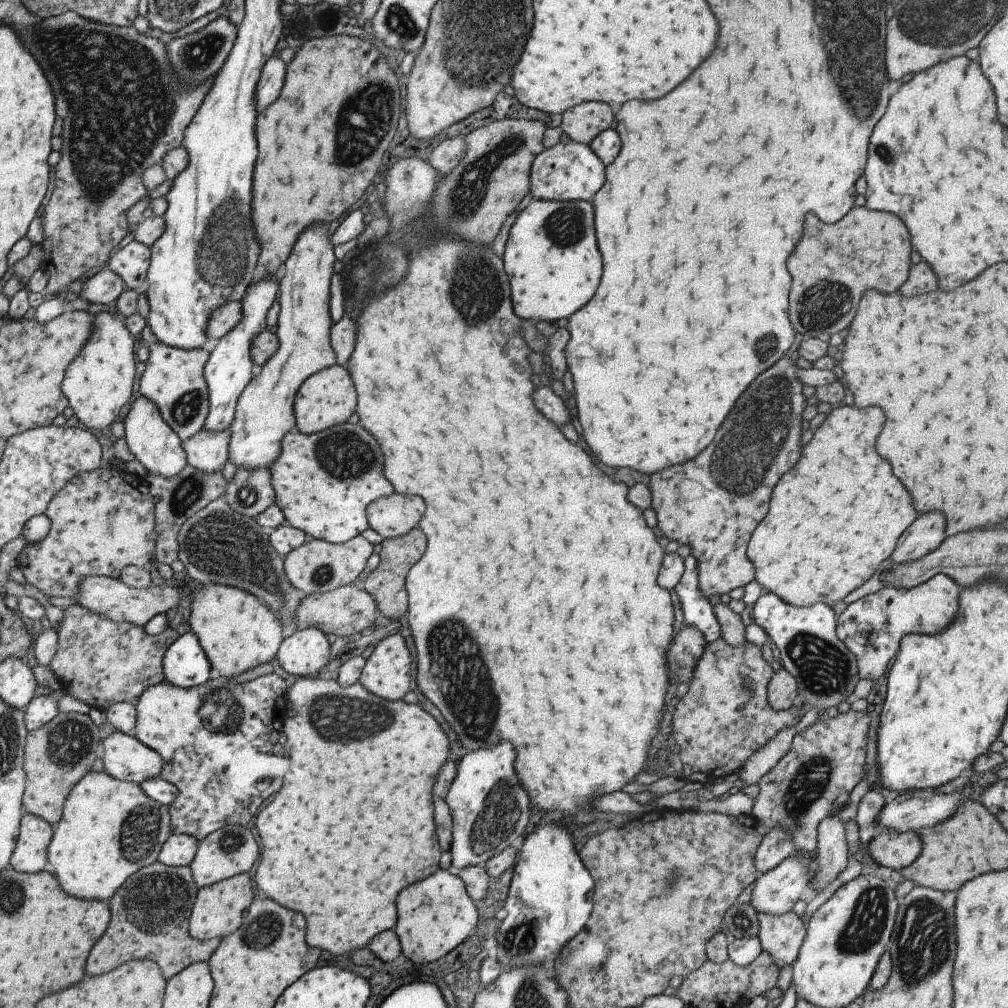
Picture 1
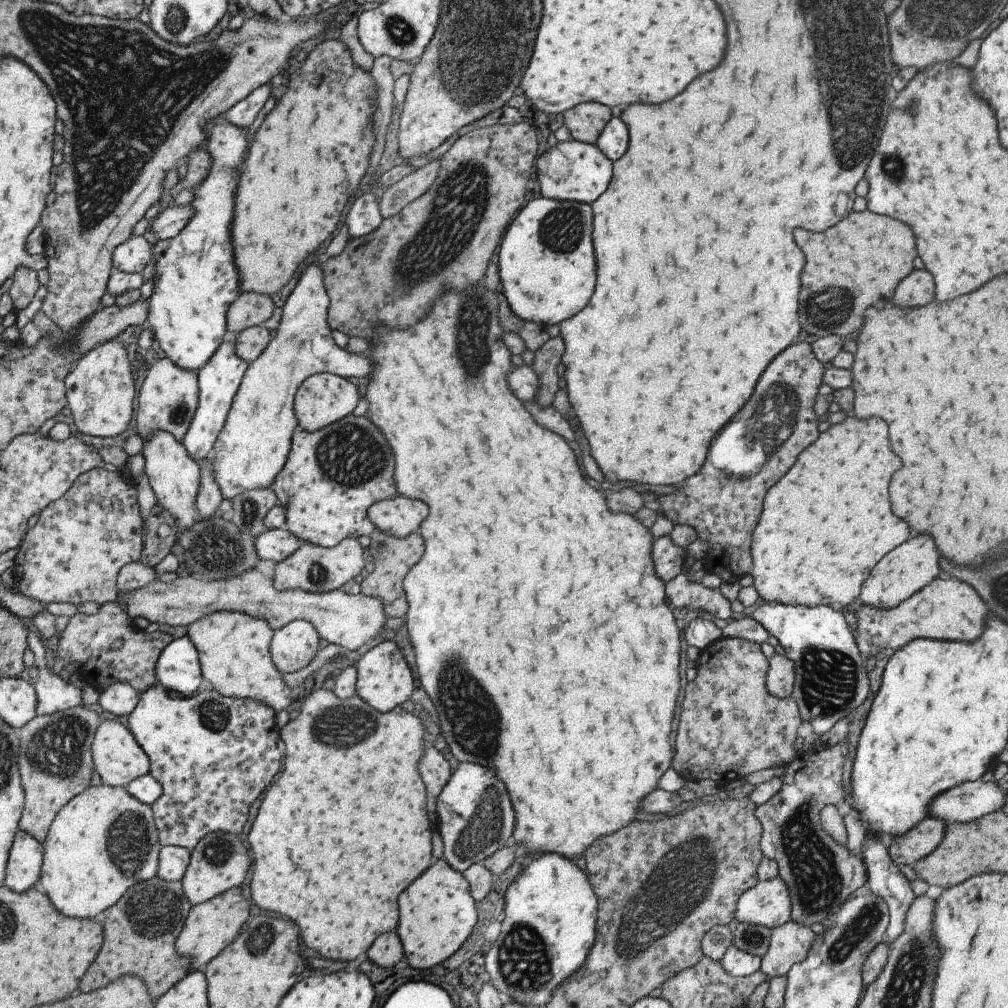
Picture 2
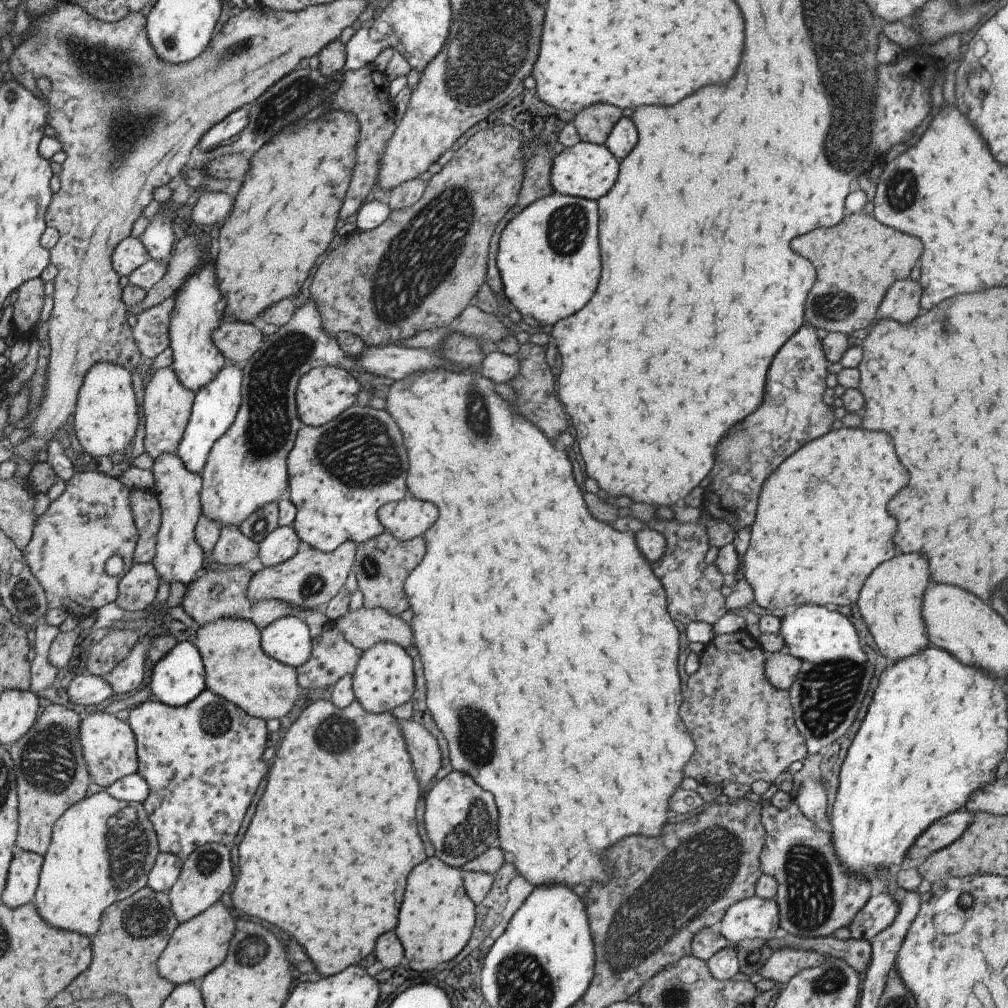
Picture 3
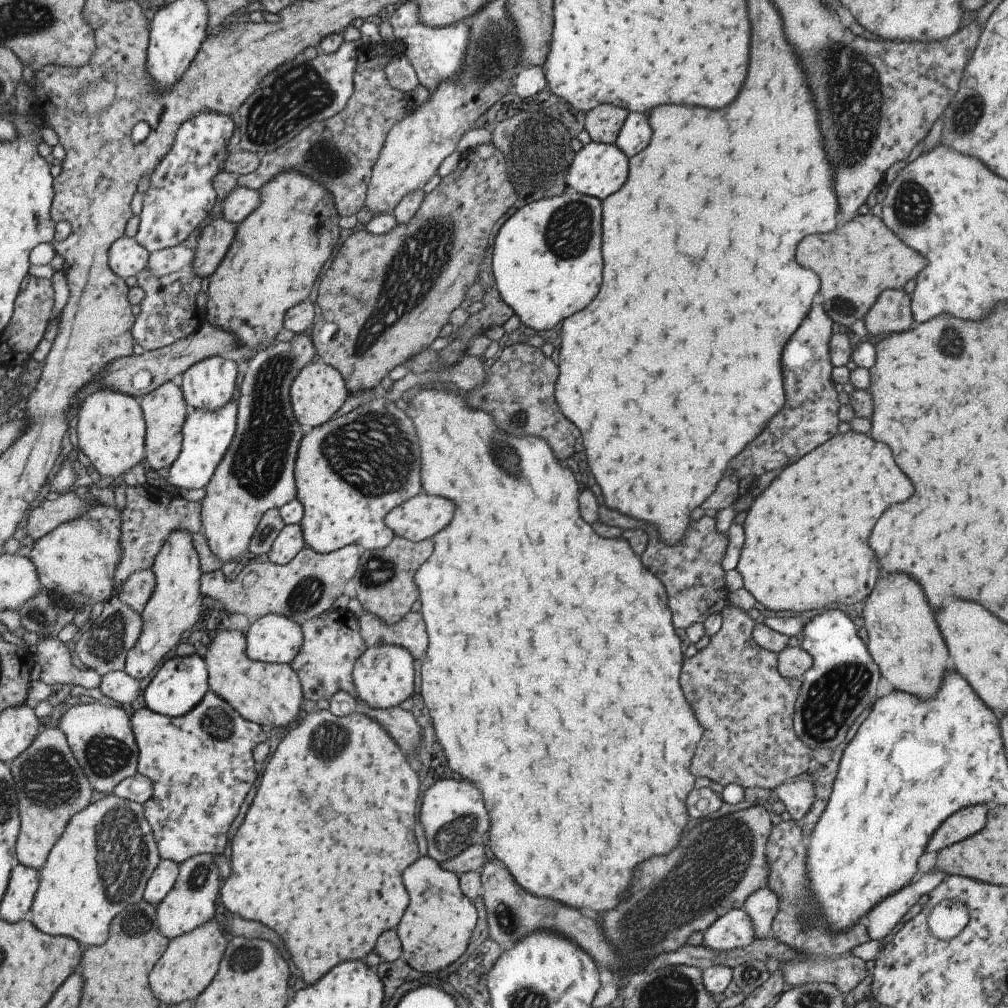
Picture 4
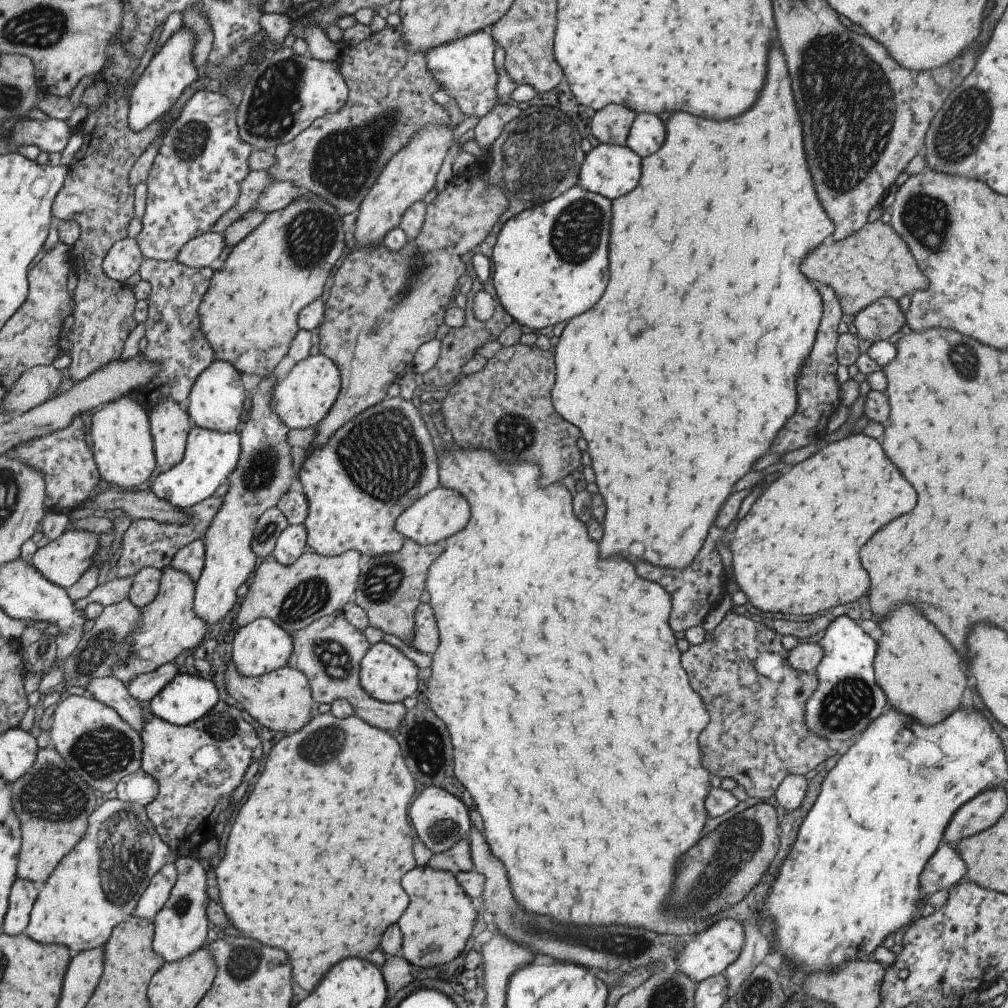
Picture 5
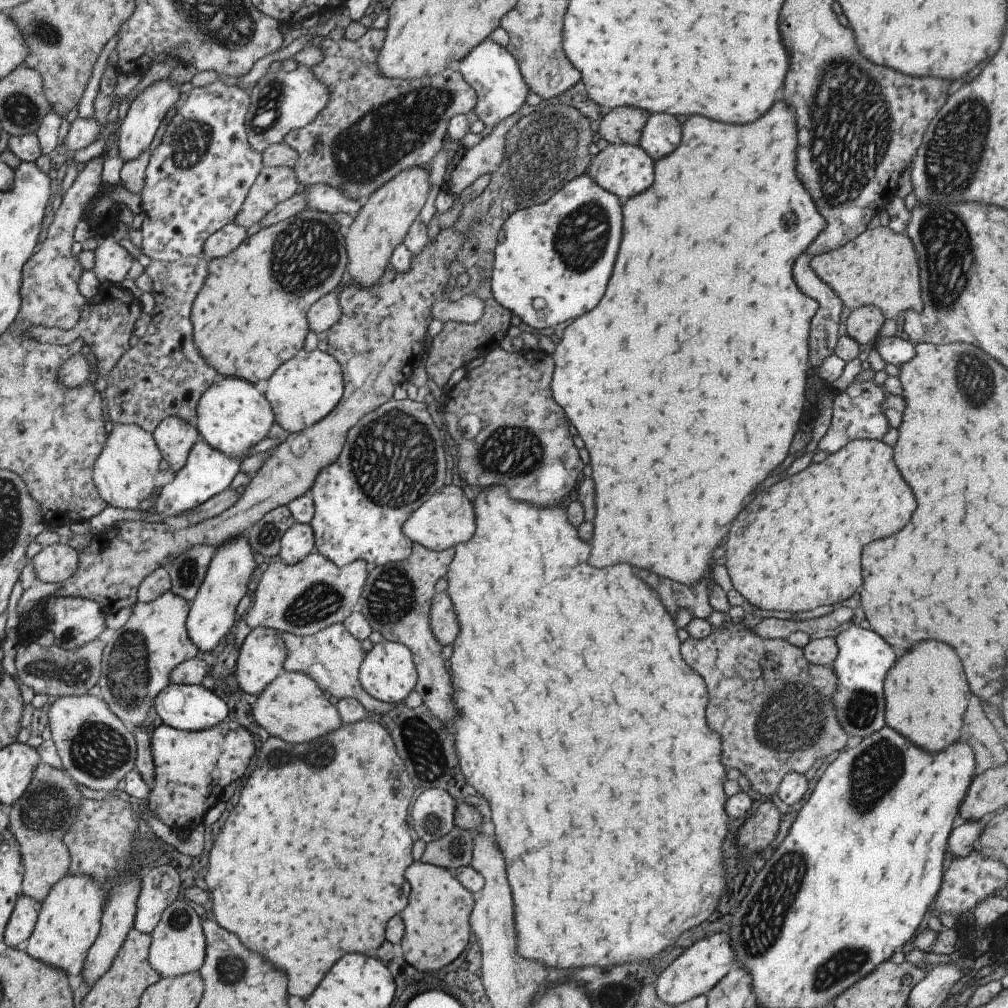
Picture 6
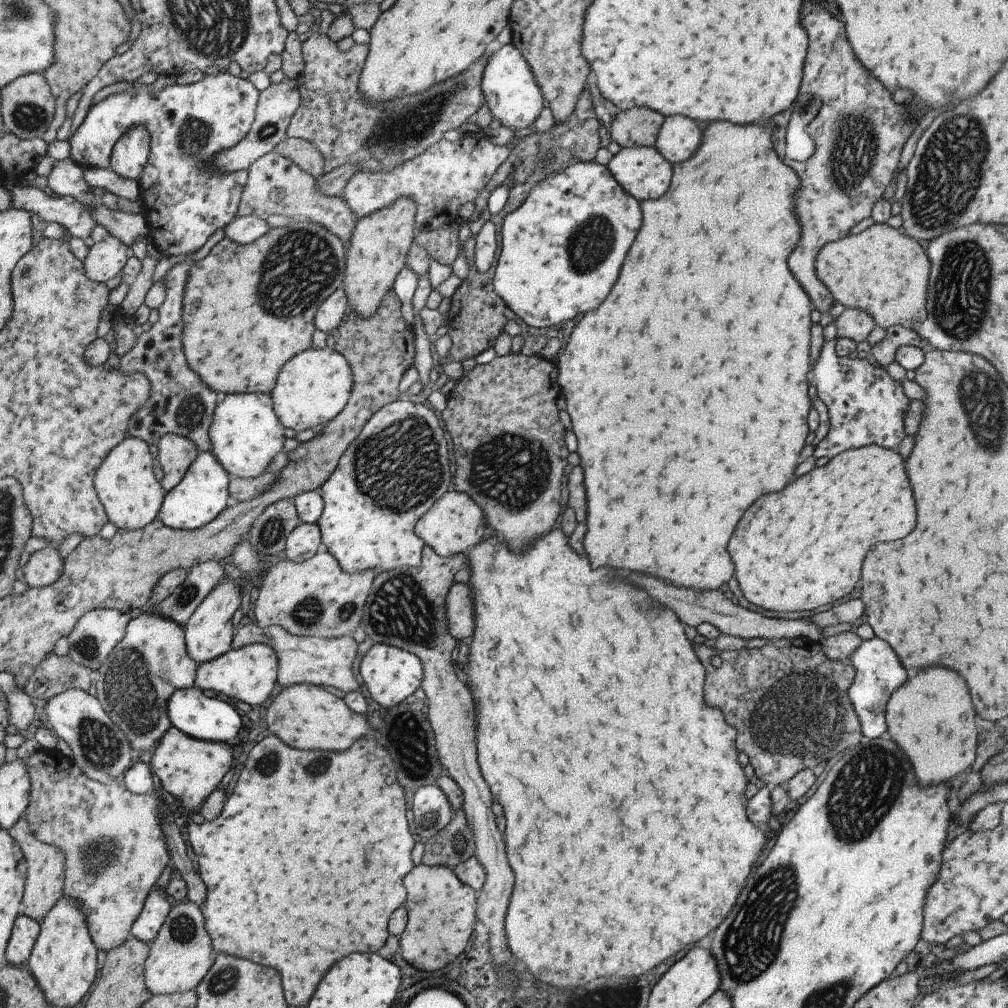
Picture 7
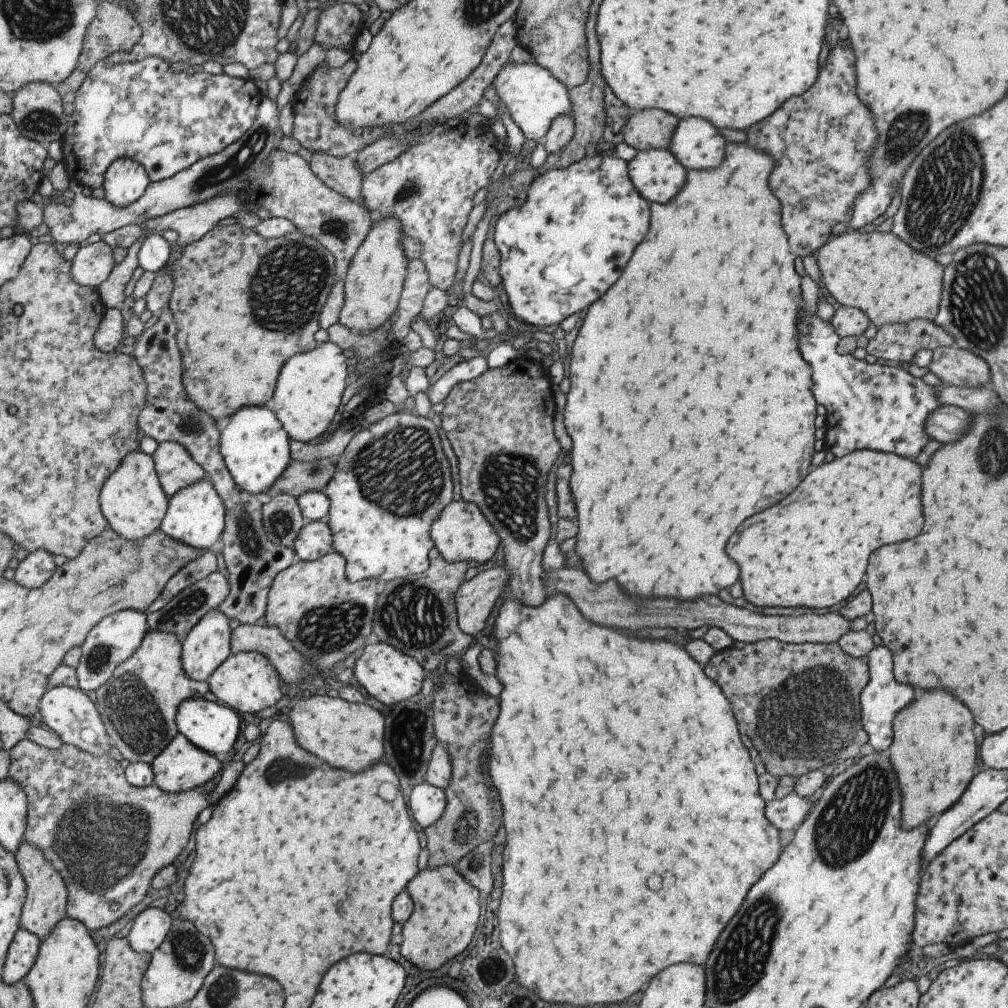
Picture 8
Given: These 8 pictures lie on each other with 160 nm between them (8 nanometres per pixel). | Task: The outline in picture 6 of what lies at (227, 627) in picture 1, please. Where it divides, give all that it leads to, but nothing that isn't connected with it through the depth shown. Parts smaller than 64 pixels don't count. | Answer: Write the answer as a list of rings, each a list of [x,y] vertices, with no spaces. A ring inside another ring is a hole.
[[[283,671],[257,696],[251,714],[269,737],[279,738],[289,744],[305,744],[325,735],[325,732],[333,732],[343,724],[335,704],[329,703],[327,699],[328,696],[321,692],[309,676]]]

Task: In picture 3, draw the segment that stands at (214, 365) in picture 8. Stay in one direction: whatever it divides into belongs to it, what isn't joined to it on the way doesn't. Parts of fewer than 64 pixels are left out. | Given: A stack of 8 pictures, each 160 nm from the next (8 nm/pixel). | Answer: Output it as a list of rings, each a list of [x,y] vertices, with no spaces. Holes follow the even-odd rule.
[[[329,108],[315,120],[309,116],[297,124],[289,124],[273,136],[269,144],[252,154],[247,174],[241,179],[243,184],[234,195],[235,204],[215,241],[213,270],[217,290],[225,302],[222,317],[232,316],[239,322],[255,323],[271,304],[297,294],[317,256],[327,250],[333,238],[337,212],[355,165],[358,124],[355,116]]]

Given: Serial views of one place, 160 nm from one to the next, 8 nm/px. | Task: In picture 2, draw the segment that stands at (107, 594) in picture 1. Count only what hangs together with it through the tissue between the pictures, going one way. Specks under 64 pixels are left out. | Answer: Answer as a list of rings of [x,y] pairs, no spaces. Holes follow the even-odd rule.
[[[255,568],[222,581],[202,580],[193,574],[183,571],[176,579],[169,582],[162,582],[156,578],[144,587],[134,591],[126,593],[125,591],[117,590],[117,592],[117,598],[122,601],[124,610],[131,620],[144,618],[149,622],[157,622],[157,624],[187,627],[188,624],[200,619],[204,614],[211,614],[215,611],[237,611],[238,613],[245,613],[246,615],[264,620],[273,630],[277,630],[288,622],[299,619],[310,622],[316,628],[322,640],[341,646],[341,650],[344,652],[357,650],[359,646],[365,644],[366,640],[374,638],[377,635],[383,637],[385,632],[382,631],[382,626],[386,616],[382,612],[382,602],[378,598],[361,593],[351,595],[343,591],[342,588],[324,593],[312,593],[299,589],[277,590],[273,586],[272,580],[266,578]]]

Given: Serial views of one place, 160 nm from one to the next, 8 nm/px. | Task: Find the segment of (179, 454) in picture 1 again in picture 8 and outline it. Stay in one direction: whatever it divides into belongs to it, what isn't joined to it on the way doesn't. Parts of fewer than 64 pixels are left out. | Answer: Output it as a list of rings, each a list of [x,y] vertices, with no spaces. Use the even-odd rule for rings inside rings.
[[[147,630],[136,651],[117,665],[112,670],[111,676],[95,690],[95,706],[106,735],[113,748],[118,750],[129,763],[140,762],[149,765],[177,734],[174,723],[177,705],[187,699],[203,698],[203,694],[208,690],[206,681],[196,681],[186,677],[182,669],[180,648],[181,639],[176,634]]]

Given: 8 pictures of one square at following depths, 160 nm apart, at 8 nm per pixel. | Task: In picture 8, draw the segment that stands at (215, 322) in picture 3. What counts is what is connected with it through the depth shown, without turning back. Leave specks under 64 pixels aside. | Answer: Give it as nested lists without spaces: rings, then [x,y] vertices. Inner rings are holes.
[[[268,404],[239,407],[220,425],[218,447],[233,482],[258,496],[276,482],[290,463],[289,437]]]

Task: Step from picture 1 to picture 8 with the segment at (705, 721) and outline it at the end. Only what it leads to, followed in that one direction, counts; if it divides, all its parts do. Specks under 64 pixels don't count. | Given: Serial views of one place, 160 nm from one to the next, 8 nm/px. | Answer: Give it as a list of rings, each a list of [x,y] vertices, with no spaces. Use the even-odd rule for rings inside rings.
[[[775,639],[757,641],[756,643],[744,643],[715,652],[710,656],[707,663],[701,666],[705,676],[708,676],[729,701],[732,715],[738,726],[738,733],[747,735],[752,746],[759,755],[759,760],[805,760],[805,766],[764,766],[765,772],[777,778],[787,775],[793,779],[801,776],[802,773],[817,769],[830,762],[837,763],[840,759],[849,758],[849,746],[865,744],[868,736],[860,723],[860,706],[858,705],[858,694],[867,684],[868,666],[865,660],[856,659],[846,655],[835,643],[782,643]]]

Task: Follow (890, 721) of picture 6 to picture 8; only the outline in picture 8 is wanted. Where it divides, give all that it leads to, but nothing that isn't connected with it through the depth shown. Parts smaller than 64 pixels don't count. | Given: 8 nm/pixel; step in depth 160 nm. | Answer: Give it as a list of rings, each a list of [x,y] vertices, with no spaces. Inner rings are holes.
[[[917,690],[913,704],[893,716],[893,742],[889,746],[889,758],[901,790],[900,825],[923,825],[951,808],[973,778],[975,755],[969,710],[949,692]]]

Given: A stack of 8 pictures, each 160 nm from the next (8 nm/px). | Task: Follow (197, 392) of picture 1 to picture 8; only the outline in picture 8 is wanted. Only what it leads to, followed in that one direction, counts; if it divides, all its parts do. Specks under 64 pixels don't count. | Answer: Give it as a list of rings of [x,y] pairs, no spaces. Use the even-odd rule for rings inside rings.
[[[175,441],[159,443],[151,458],[159,484],[168,497],[205,477],[204,470]]]

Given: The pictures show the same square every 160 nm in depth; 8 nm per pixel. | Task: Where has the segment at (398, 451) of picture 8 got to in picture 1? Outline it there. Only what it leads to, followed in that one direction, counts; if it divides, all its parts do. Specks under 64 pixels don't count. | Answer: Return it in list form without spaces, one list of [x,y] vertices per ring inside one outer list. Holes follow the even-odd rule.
[[[345,422],[310,435],[293,428],[281,437],[278,457],[267,468],[274,490],[274,504],[283,513],[285,524],[301,530],[308,538],[344,543],[368,528],[368,504],[393,494],[391,484],[381,476],[381,462],[383,456],[377,442],[359,424],[353,426]]]

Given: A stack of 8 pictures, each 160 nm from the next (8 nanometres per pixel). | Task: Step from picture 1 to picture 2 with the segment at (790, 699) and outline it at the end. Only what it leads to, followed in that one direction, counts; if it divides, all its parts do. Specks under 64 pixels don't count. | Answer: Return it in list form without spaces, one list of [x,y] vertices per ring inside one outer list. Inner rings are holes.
[[[775,653],[772,658],[768,659],[764,683],[769,694],[780,699],[790,697],[794,683],[793,662]]]

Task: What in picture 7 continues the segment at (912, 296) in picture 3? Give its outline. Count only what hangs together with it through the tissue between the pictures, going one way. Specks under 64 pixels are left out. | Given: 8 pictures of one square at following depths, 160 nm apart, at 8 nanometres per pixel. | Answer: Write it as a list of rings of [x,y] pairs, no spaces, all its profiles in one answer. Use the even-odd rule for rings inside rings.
[[[848,307],[834,321],[835,329],[837,329],[836,337],[849,338],[856,344],[865,341],[874,328],[874,322],[867,312]]]

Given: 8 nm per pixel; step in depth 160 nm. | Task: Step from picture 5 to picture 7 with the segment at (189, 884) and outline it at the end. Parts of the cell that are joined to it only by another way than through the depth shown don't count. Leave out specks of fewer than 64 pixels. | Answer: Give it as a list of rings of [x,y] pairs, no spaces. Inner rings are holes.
[[[193,902],[171,907],[155,940],[149,944],[149,954],[142,966],[143,986],[153,996],[173,995],[196,988],[215,960],[209,936],[203,926],[200,908]]]

